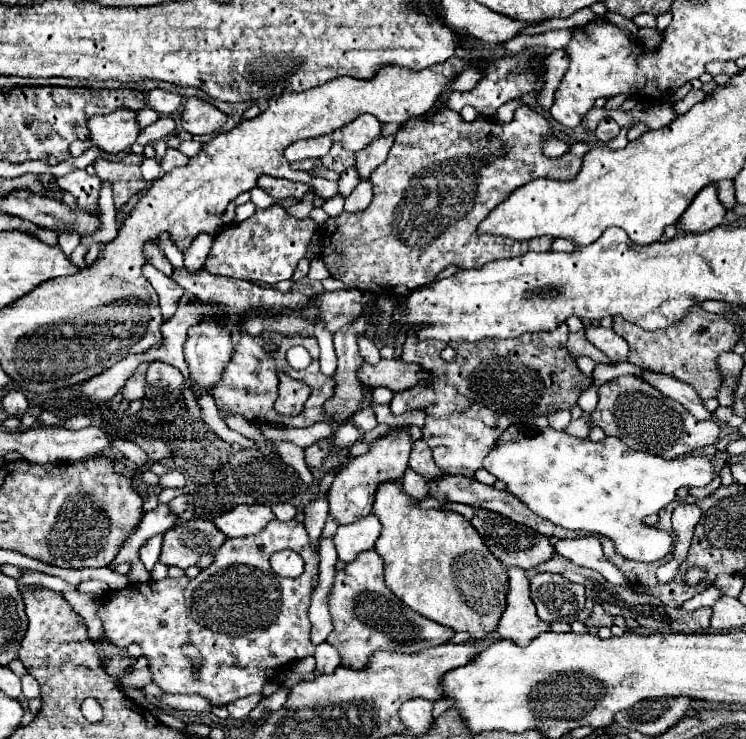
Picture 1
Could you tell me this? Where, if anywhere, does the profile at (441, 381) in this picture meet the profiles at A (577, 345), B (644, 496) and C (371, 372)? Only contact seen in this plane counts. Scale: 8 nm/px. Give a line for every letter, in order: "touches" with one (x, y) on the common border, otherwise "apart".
A: touches (568, 349)
B: touches (488, 453)
C: touches (418, 383)

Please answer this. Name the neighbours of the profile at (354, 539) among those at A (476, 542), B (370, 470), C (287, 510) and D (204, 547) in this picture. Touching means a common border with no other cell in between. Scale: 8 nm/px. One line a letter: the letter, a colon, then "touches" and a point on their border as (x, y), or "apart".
A: touches (380, 528)
B: touches (355, 518)
C: apart
D: apart

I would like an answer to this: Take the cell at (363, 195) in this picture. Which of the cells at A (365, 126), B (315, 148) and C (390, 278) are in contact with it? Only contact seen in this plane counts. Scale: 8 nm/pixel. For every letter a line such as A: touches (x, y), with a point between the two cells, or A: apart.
A: apart
B: apart
C: touches (369, 202)

